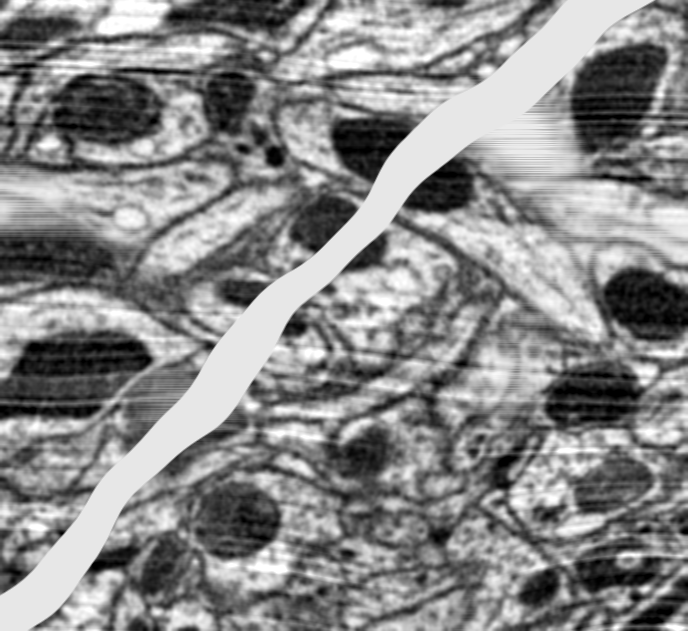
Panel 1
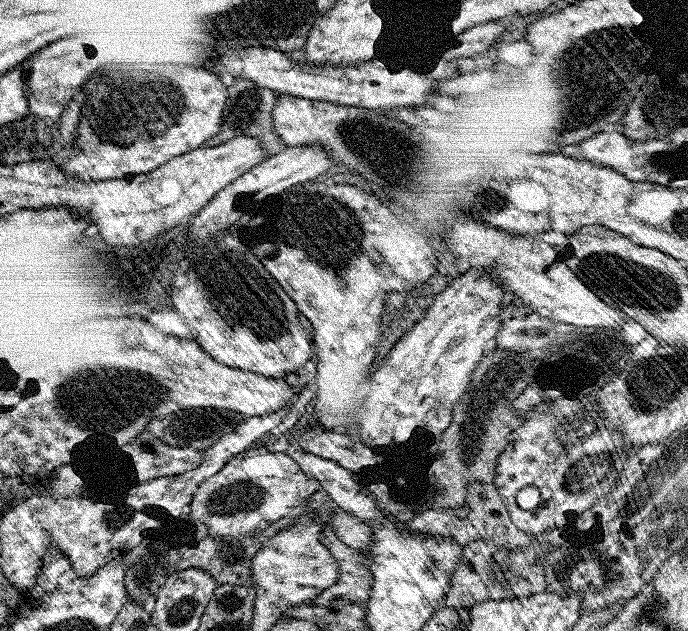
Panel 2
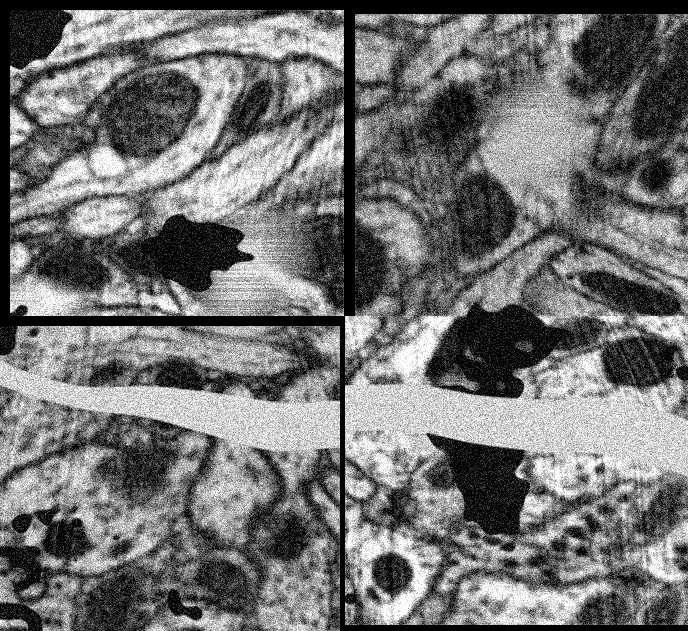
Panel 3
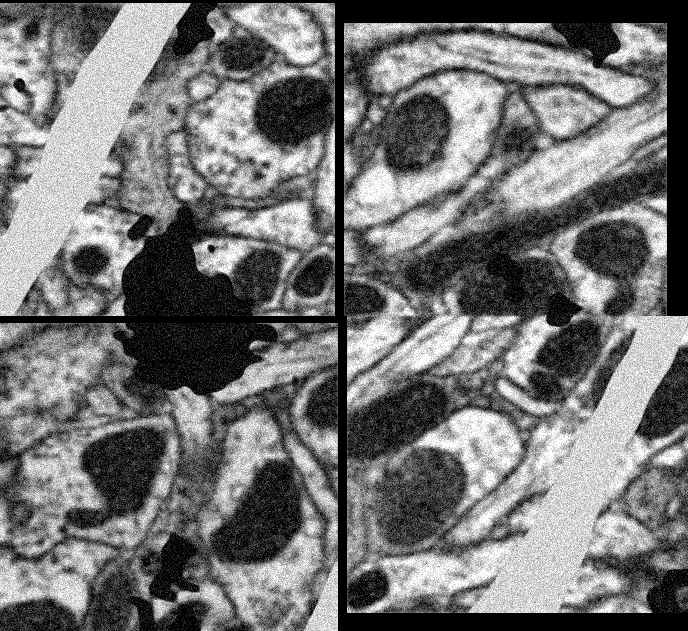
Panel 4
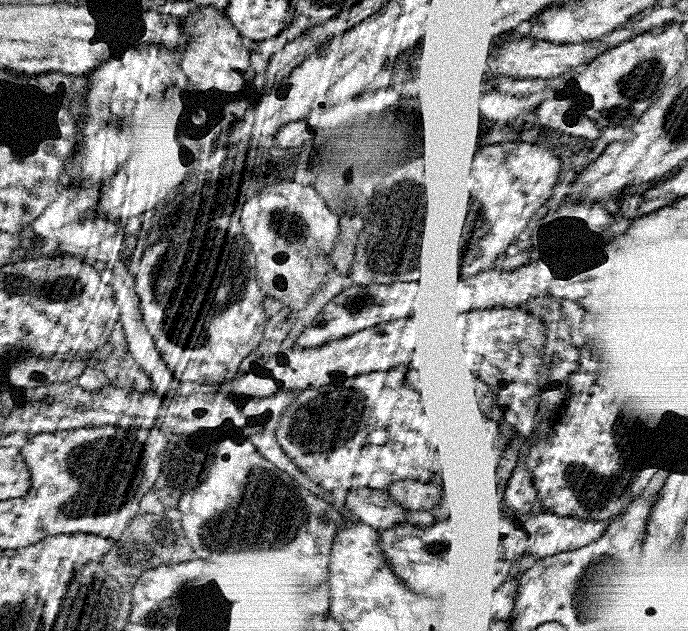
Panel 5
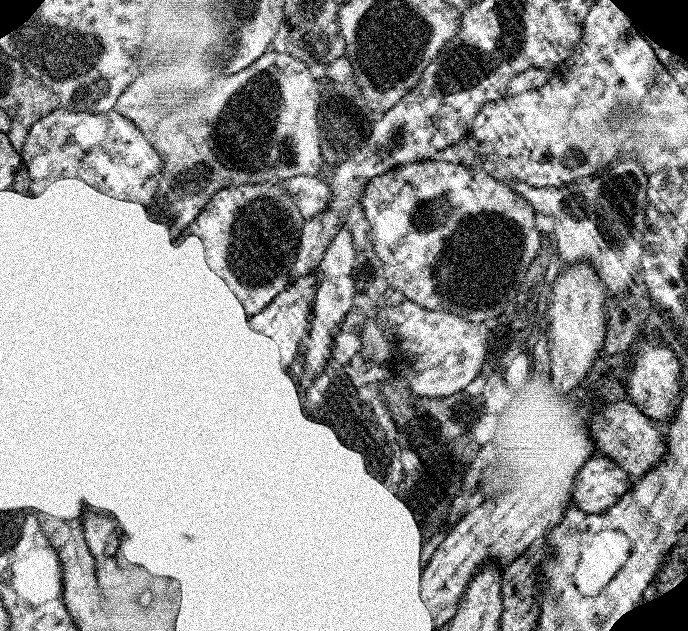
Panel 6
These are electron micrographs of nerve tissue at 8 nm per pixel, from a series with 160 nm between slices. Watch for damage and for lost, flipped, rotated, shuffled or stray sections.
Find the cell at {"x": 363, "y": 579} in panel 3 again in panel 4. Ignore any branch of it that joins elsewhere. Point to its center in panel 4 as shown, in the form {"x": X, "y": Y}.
{"x": 99, "y": 245}

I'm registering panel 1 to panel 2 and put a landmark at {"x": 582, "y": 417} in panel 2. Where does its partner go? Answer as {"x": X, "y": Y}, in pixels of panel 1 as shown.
{"x": 589, "y": 444}

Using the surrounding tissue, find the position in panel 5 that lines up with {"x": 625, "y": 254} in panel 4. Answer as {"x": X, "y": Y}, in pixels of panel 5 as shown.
{"x": 305, "y": 242}

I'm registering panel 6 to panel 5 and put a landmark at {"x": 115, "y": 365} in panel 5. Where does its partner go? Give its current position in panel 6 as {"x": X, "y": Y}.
{"x": 469, "y": 135}

